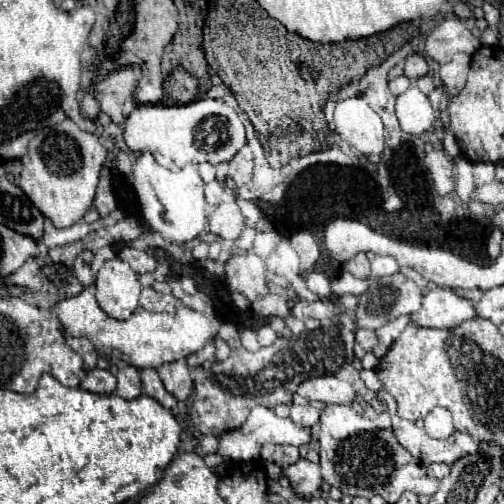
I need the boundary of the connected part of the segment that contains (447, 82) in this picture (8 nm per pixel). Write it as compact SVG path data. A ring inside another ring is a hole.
M457 53L449 63L441 65L439 75L441 75L443 87L449 97L455 95L465 85L469 65L471 65L471 55L467 55L467 53Z

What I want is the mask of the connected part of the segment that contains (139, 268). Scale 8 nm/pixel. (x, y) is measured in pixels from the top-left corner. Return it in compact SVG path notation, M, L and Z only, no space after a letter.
M135 249L135 271L137 273L151 273L155 271L155 267L157 267L157 261L153 255Z

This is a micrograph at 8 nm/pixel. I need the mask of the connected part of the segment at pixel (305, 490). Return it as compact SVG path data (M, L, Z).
M299 459L297 463L285 467L285 477L289 479L293 493L299 493L303 497L319 495L319 465L311 463L307 459Z

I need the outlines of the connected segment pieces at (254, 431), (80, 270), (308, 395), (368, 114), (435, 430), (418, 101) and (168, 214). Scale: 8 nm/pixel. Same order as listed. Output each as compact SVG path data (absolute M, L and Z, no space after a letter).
M253 407L247 421L239 427L239 429L233 429L233 431L227 431L219 437L219 455L231 463L249 463L249 461L257 461L261 459L259 451L263 445L267 443L279 443L279 445L295 445L295 447L301 447L305 443L309 443L311 439L311 433L309 429L301 429L297 427L289 417L281 419L273 413L273 409L269 407Z
M77 257L77 259L75 259L73 269L75 269L75 275L77 275L77 279L81 281L81 285L83 285L83 287L87 287L87 285L91 285L91 283L93 283L93 275L91 275L91 271L89 271L89 265L85 265L81 257Z
M323 375L307 379L299 385L297 393L309 401L321 401L321 403L341 403L341 405L353 405L355 401L355 389L347 383L337 379L335 375Z
M357 97L343 99L335 105L335 133L349 141L361 155L381 155L385 133L381 117Z
M435 407L433 411L429 411L429 415L423 421L423 427L425 427L427 435L433 437L433 439L451 437L453 431L455 431L453 421L451 421L451 413L443 407Z
M415 83L397 97L395 113L401 123L401 129L411 135L421 135L429 131L437 119L427 95L421 93Z
M141 153L135 163L135 195L143 221L169 243L187 243L207 227L207 203L203 197L203 181L195 165L181 171L169 171L153 161L151 153Z

